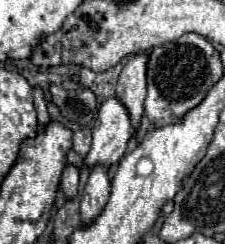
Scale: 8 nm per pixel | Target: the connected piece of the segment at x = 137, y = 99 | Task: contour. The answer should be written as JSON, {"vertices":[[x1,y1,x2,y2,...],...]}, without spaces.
{"vertices":[[136,53,122,69,118,79,116,97,122,99,130,117,134,119,134,127,140,125,140,117,144,113,144,99,146,99,146,65,148,53]]}

